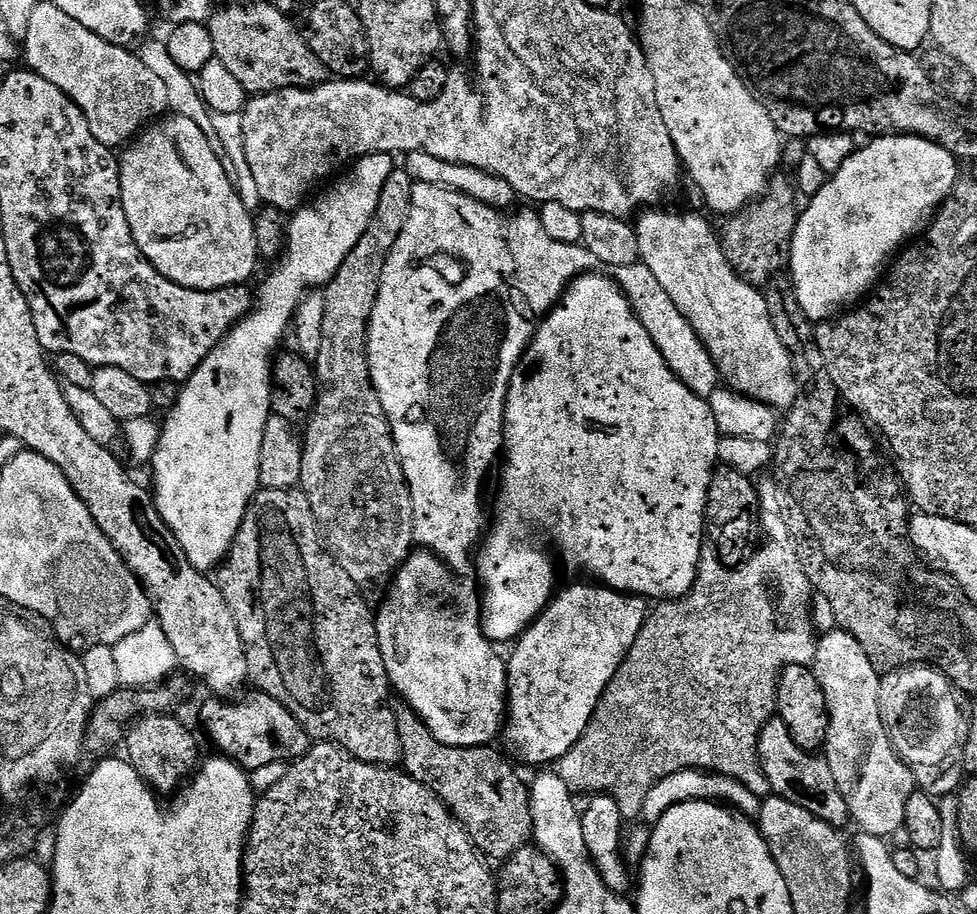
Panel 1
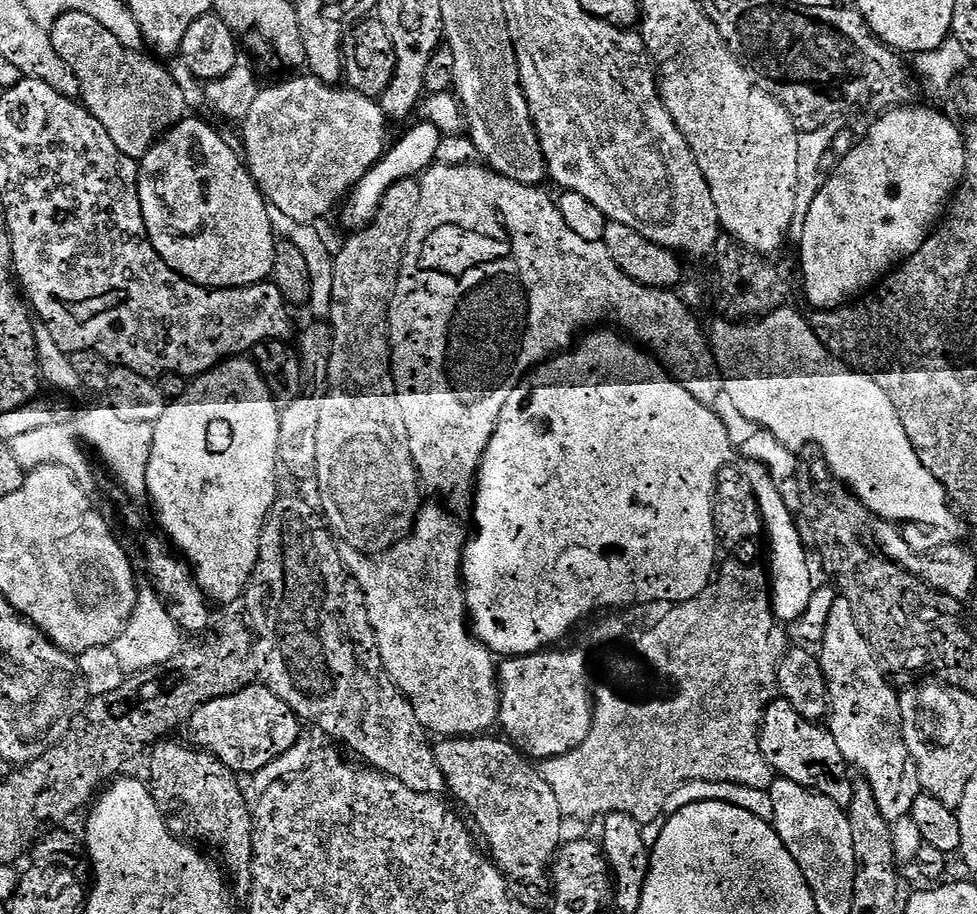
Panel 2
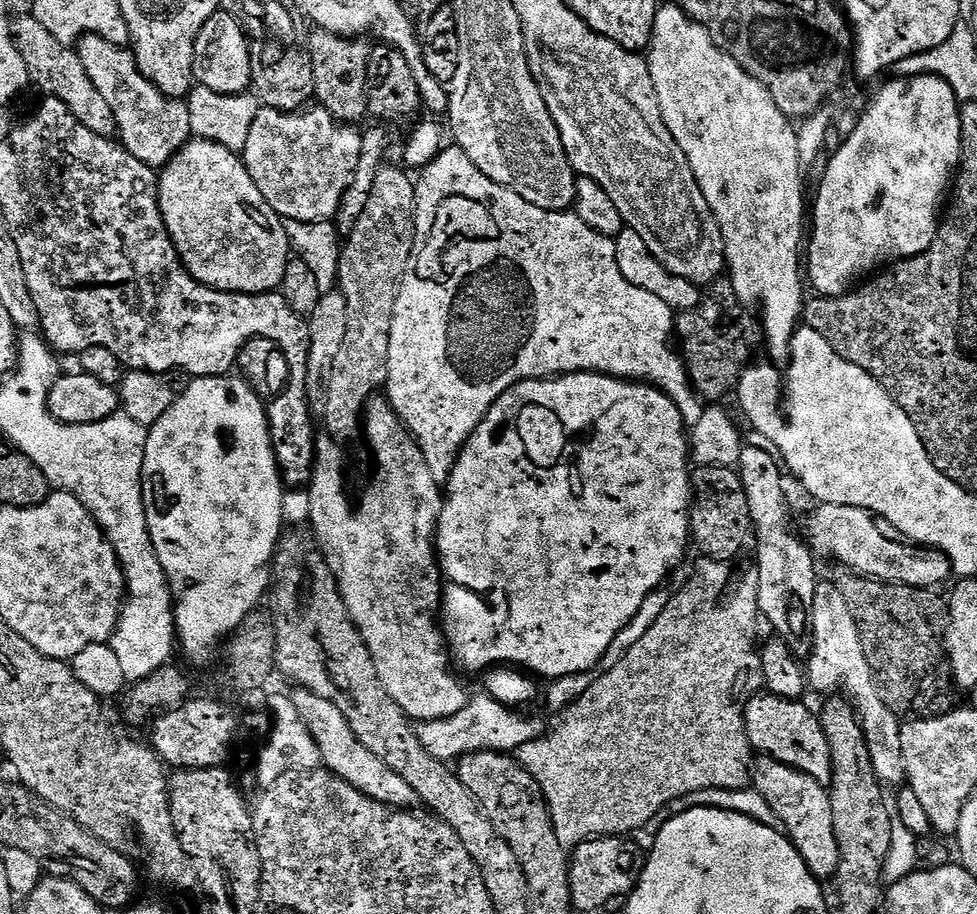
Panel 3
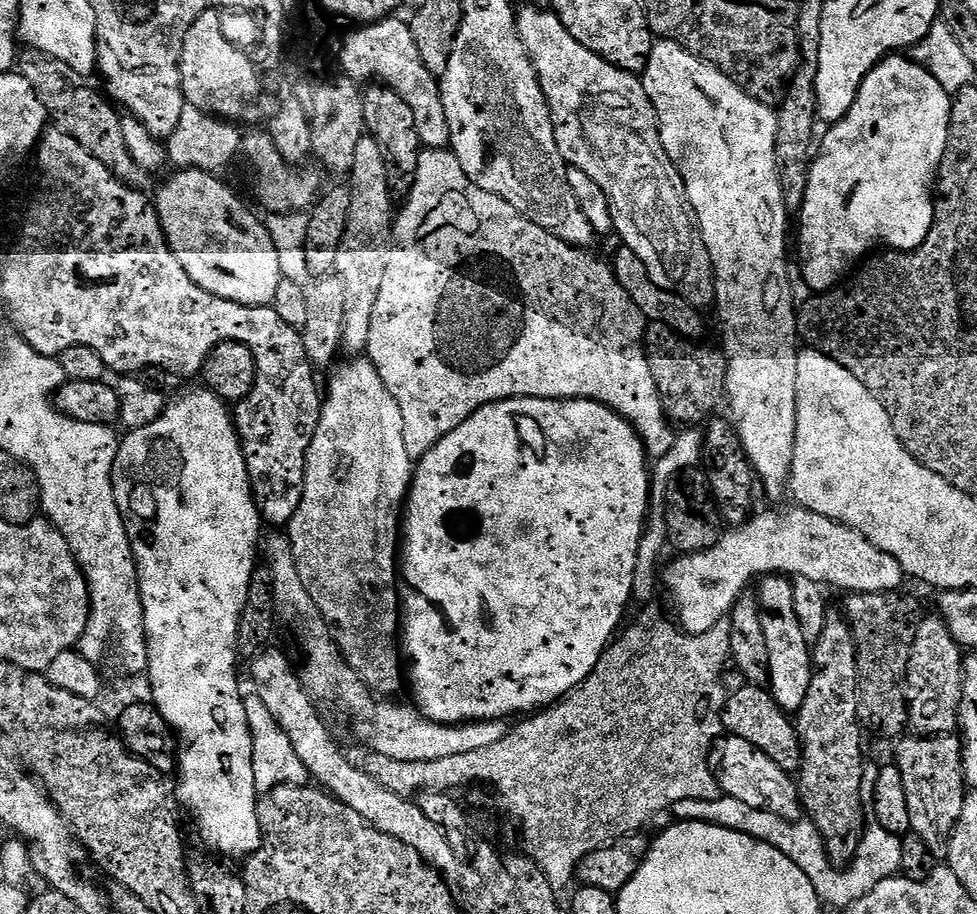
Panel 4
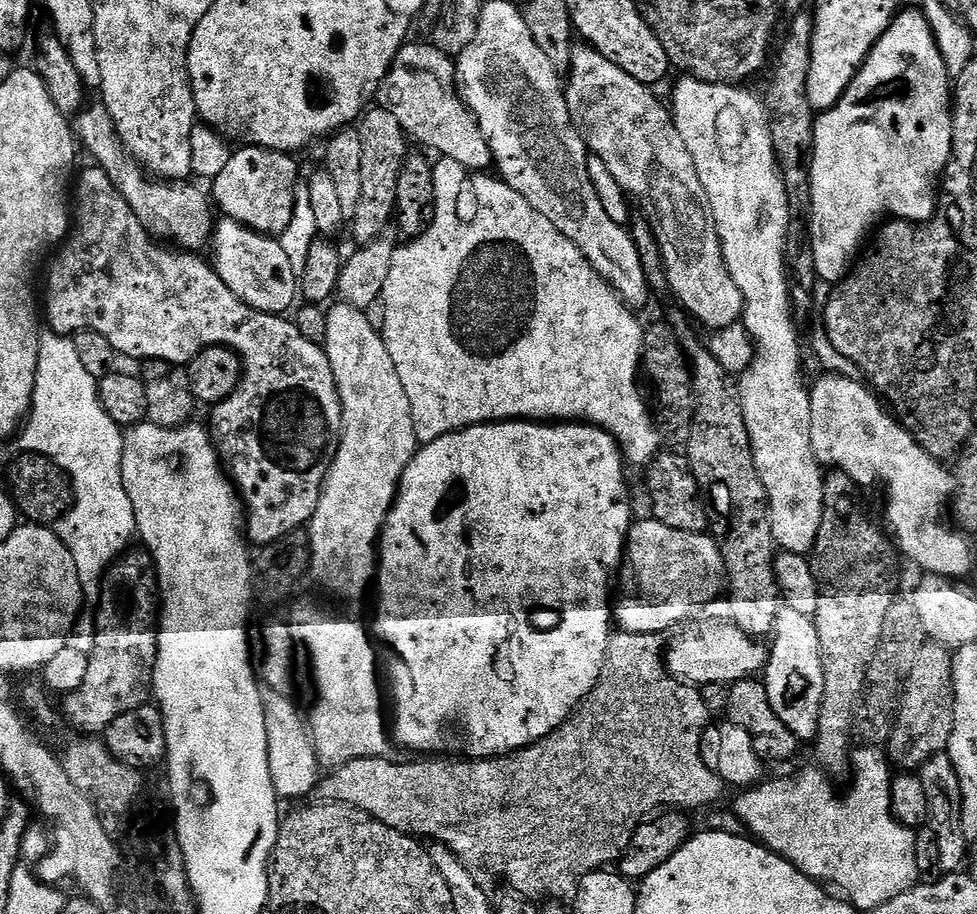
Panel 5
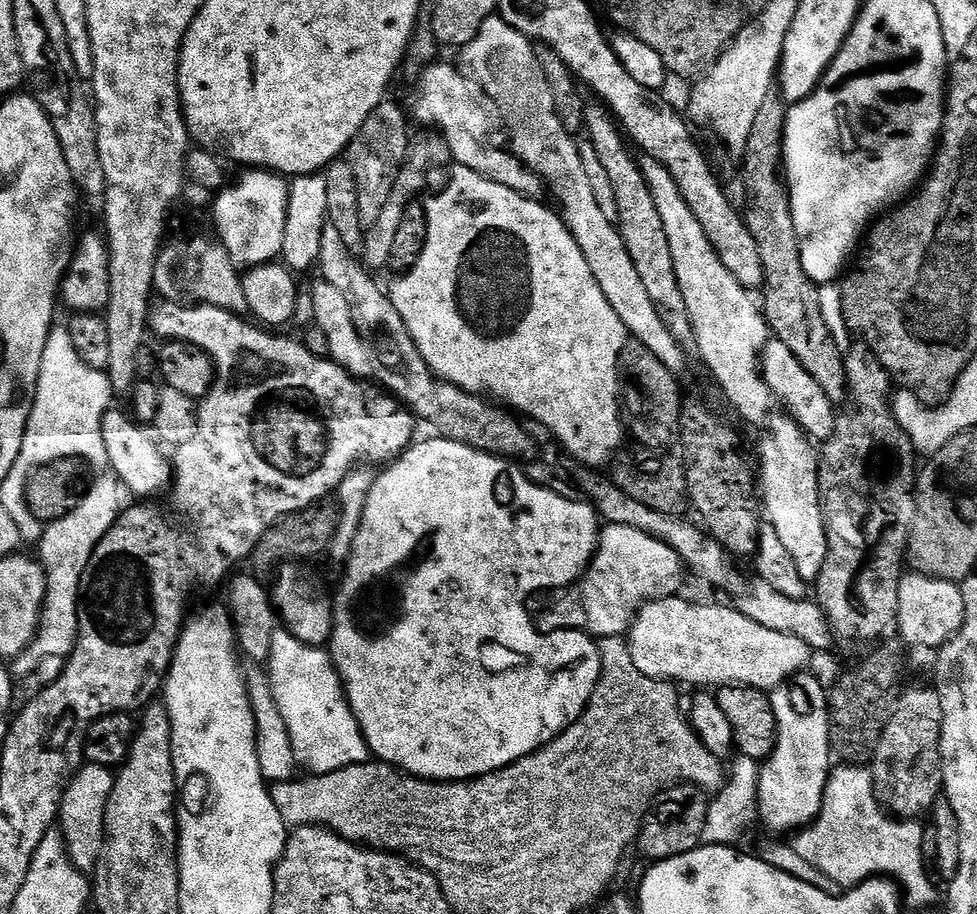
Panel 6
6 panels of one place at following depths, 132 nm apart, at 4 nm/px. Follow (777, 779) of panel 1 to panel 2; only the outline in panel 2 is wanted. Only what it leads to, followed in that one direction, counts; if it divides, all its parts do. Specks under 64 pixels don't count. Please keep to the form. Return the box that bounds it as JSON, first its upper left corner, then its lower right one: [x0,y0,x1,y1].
[760,702,852,809]

